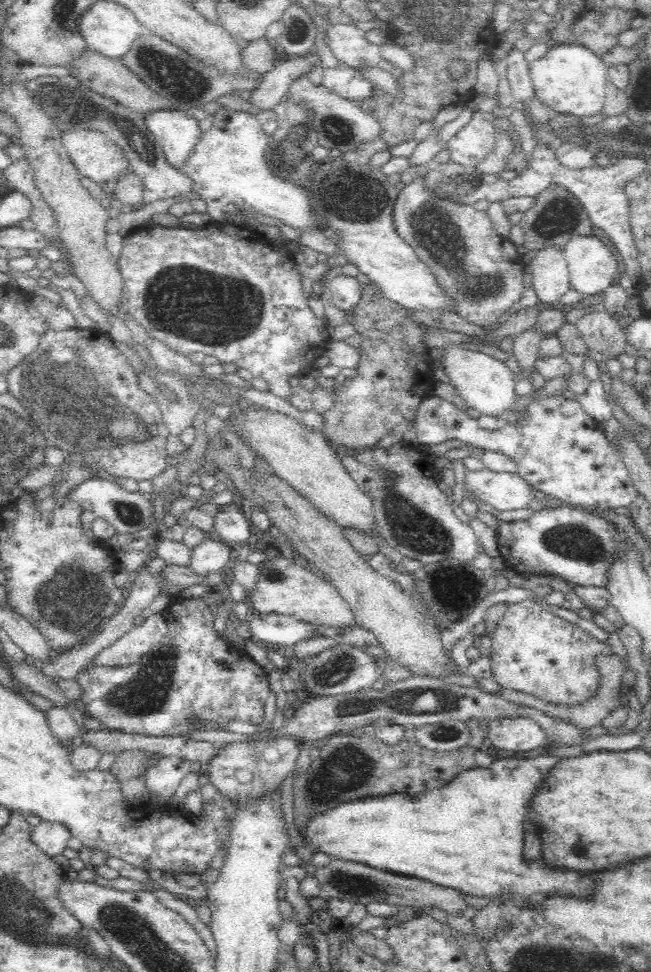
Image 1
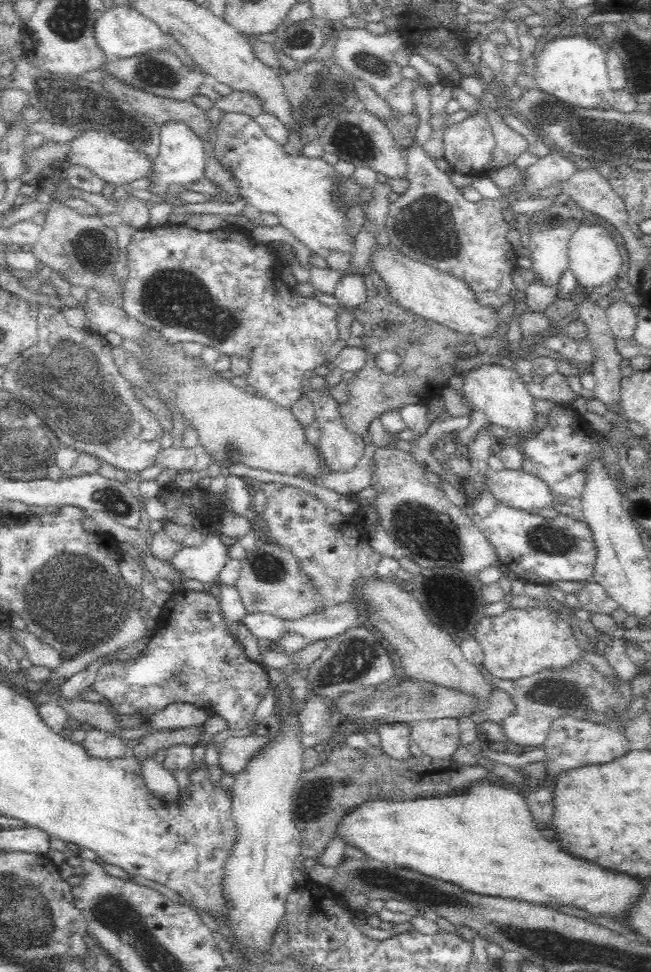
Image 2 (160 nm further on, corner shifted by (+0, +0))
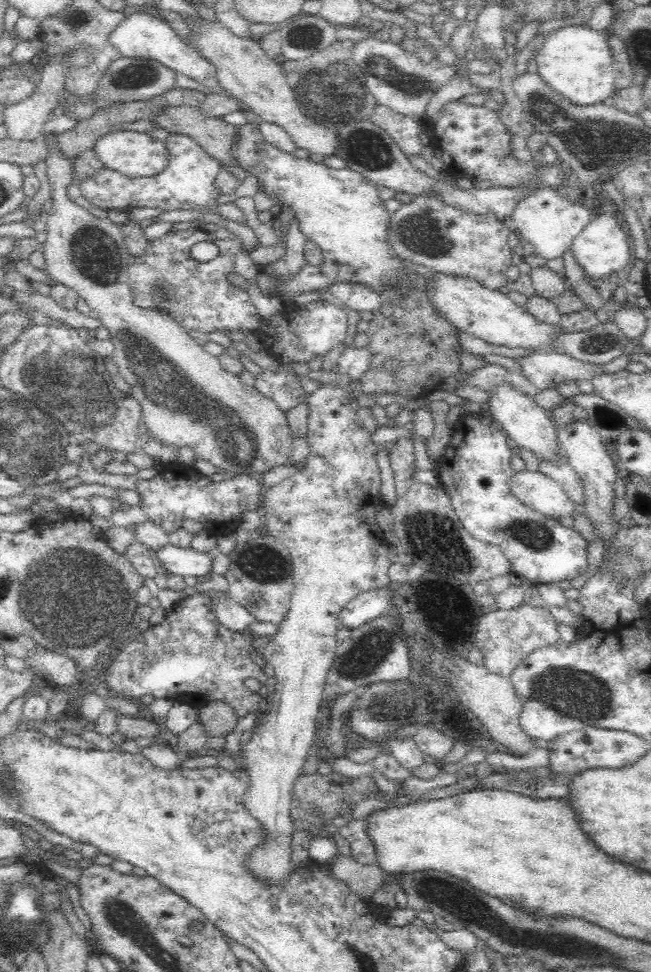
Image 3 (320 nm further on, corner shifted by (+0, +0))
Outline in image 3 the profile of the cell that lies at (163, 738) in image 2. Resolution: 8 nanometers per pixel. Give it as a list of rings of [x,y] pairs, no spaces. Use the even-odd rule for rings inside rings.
[[[210,702],[199,707],[198,714],[197,723],[208,737],[227,736],[233,732],[238,722],[233,710],[223,702]]]

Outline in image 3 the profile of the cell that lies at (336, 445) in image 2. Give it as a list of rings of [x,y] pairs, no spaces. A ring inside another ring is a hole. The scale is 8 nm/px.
[[[332,382],[319,385],[309,394],[306,436],[310,445],[309,454],[296,473],[262,493],[266,515],[264,529],[288,546],[294,581],[292,602],[286,618],[279,624],[280,632],[270,637],[266,646],[260,650],[261,656],[273,666],[277,680],[272,688],[272,706],[264,708],[266,716],[260,719],[251,740],[242,746],[242,770],[248,775],[248,786],[241,801],[246,813],[258,823],[263,832],[263,839],[245,856],[243,868],[250,877],[266,887],[284,887],[291,878],[292,838],[294,832],[298,831],[291,818],[293,791],[315,740],[315,716],[324,697],[326,671],[339,642],[336,637],[337,614],[349,600],[359,594],[391,584],[388,577],[388,569],[392,564],[388,558],[390,547],[376,518],[376,512],[386,506],[380,496],[380,471],[376,463],[378,448],[372,442],[371,434],[359,421],[357,412],[351,408],[351,402],[346,390]]]

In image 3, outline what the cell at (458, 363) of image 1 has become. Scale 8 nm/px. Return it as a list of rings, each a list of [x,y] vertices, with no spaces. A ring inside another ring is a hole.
[[[508,381],[497,382],[486,390],[486,394],[488,394],[490,413],[493,414],[495,424],[505,436],[514,440],[518,447],[532,450],[538,460],[553,457],[553,452],[558,446],[557,424],[548,418],[546,410],[538,406],[532,396],[528,397],[526,393],[522,393],[516,385]]]

